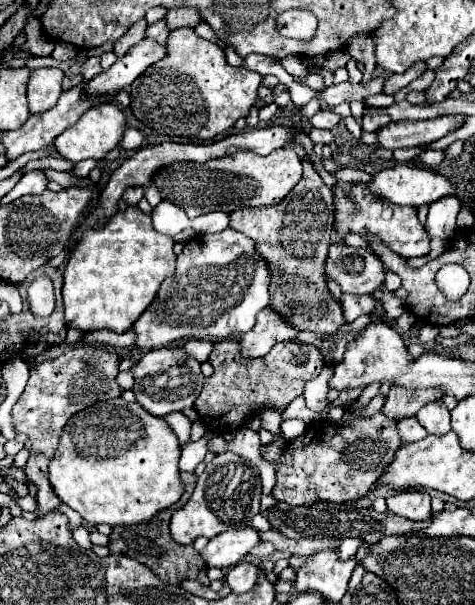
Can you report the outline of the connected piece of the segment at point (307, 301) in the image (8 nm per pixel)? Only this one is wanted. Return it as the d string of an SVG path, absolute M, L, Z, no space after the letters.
M301 135L303 143L303 177L287 193L287 197L271 207L245 207L231 213L231 229L237 229L255 241L257 253L265 259L271 275L271 303L269 307L281 315L293 329L313 331L319 335L331 335L345 325L341 303L331 297L325 279L327 251L331 245L335 205L333 193L307 163L313 153L313 141L309 135Z

